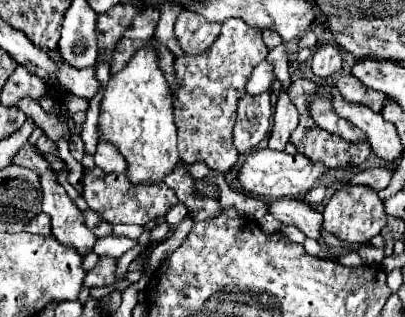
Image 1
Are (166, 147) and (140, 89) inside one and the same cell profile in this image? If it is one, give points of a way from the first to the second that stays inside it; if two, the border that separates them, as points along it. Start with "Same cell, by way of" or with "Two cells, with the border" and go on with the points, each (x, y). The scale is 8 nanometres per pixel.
Same cell, by way of (164, 120), (155, 99)

